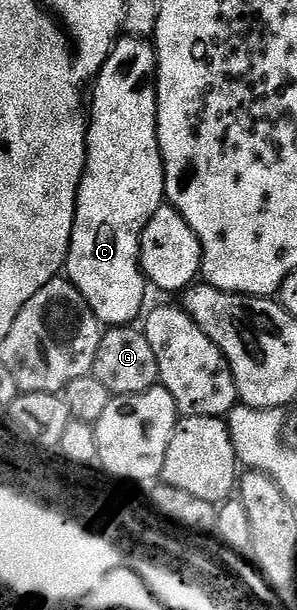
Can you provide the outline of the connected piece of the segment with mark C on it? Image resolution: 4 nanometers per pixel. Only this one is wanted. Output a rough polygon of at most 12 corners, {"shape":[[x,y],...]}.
{"shape":[[157,49],[92,81],[64,275],[105,326],[142,315],[166,203]]}

